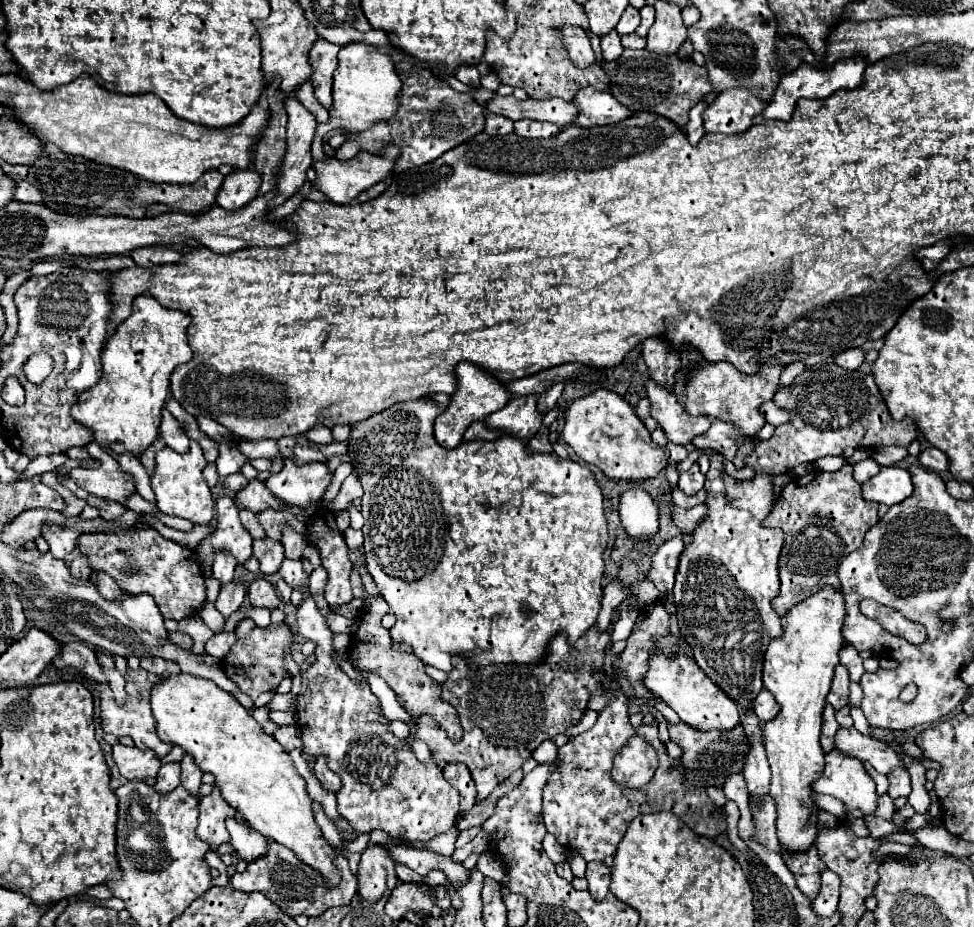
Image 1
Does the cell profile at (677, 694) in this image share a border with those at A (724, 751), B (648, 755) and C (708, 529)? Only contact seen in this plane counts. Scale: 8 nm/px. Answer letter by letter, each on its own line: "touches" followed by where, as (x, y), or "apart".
A: touches (712, 728)
B: apart
C: touches (716, 684)

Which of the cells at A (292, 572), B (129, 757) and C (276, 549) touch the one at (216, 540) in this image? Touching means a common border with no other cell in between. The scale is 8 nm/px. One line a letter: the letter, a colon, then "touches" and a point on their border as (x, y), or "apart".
A: apart
B: apart
C: touches (251, 547)

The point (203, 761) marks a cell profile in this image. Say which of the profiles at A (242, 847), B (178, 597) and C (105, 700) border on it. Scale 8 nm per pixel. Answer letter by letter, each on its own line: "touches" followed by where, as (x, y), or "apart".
A: touches (261, 833)
B: apart
C: touches (154, 715)

